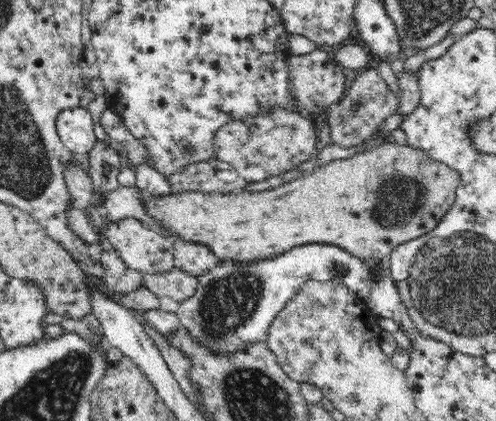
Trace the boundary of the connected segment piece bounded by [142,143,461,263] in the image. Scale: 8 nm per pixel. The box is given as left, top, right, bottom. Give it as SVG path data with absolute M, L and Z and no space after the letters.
M384 143L380 146L375 145L369 151L359 152L351 157L337 159L320 166L311 172L297 175L294 180L267 191L246 191L234 193L204 193L200 191L184 191L184 192L169 192L165 195L142 195L142 207L144 213L148 217L156 219L156 223L160 228L164 228L171 240L176 238L186 243L198 243L208 247L212 254L218 258L219 262L234 261L236 263L254 263L259 260L271 259L272 257L280 256L291 248L300 246L301 244L310 244L318 242L320 244L335 244L344 250L352 253L352 256L357 256L365 262L370 260L387 260L388 255L399 244L414 240L431 230L436 228L440 219L448 212L455 198L457 188L461 183L461 176L457 170L450 168L448 165L440 161L430 158L422 149L414 148L410 145L400 145L399 143Z

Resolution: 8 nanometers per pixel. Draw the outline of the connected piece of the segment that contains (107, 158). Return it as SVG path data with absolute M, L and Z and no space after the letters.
M97 139L92 150L90 150L90 176L93 186L93 202L91 206L98 206L98 193L110 192L120 187L118 183L118 174L123 167L121 163L120 154L109 146L109 143Z

